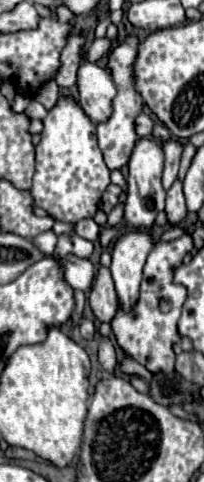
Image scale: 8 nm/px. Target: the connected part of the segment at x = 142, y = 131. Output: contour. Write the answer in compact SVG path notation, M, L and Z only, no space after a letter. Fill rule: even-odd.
M141 113L139 117L137 117L137 135L139 137L149 137L151 135L151 131L153 131L153 119L147 115L147 113Z

